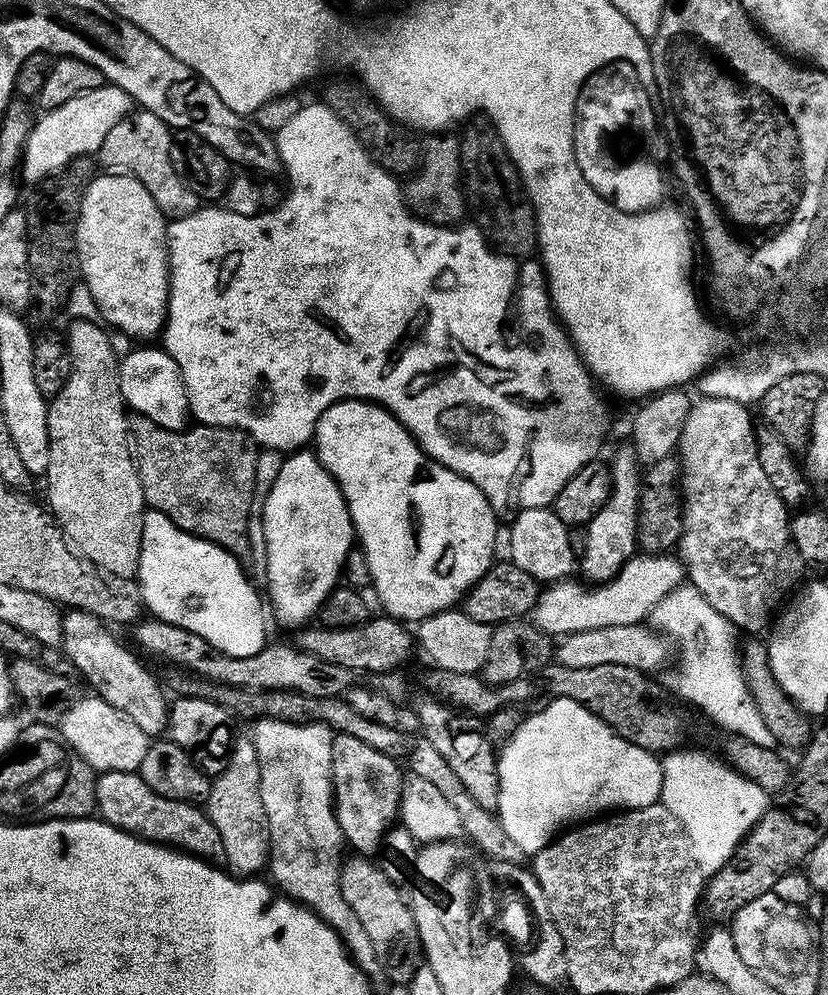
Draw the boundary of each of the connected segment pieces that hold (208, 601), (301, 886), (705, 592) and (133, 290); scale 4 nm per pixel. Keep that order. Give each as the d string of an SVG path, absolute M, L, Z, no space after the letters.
M145 511L140 538L138 591L143 607L157 620L206 638L213 650L250 658L266 647L264 608L245 569L226 550L183 532L166 514Z
M260 718L255 721L254 739L258 750L258 766L260 767L260 793L262 806L268 819L270 834L270 850L268 851L267 871L272 872L271 879L275 887L285 896L310 909L320 916L335 932L347 948L349 956L355 960L361 972L369 978L375 978L382 972L382 957L374 950L374 942L370 942L370 934L358 922L354 910L342 898L340 889L340 844L345 843L344 835L338 824L334 811L334 793L332 790L332 742L334 733L325 724L315 722L297 722L294 720L269 720Z
M706 396L697 399L693 403L690 414L686 414L686 426L682 426L682 438L678 449L680 462L678 483L682 493L682 511L684 513L684 525L682 526L682 534L678 545L678 559L683 565L687 583L693 584L702 594L702 598L706 598L706 602L710 602L710 606L714 606L714 610L718 610L718 614L722 614L722 618L726 618L731 624L735 624L741 633L760 634L764 627L766 627L765 629L769 627L774 613L785 603L789 593L801 583L800 575L806 571L806 565L792 541L790 510L784 505L782 498L778 498L778 490L774 490L774 486L770 486L770 478L766 478L766 470L762 470L762 462L758 462L758 446L756 445L758 424L757 421L752 421L752 416L748 412L751 412L749 405L742 402L734 402L730 398Z
M97 174L88 183L88 189L84 191L84 197L80 203L80 219L76 222L76 258L80 261L80 276L82 284L88 287L88 292L92 295L92 300L96 303L98 311L104 315L105 325L113 324L120 332L125 332L128 336L137 336L137 341L148 342L152 335L159 333L166 323L168 314L168 289L170 287L170 273L168 271L168 224L166 217L160 208L150 198L146 186L138 182L132 176L122 176L119 174Z

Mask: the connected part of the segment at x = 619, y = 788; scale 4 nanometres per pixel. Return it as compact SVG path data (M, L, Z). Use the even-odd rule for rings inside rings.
M563 694L557 695L555 698L557 700L550 701L541 712L536 712L533 716L525 715L523 719L521 719L518 730L514 730L514 734L511 738L504 741L496 758L498 802L496 803L494 812L500 821L502 830L506 830L510 842L514 842L514 846L518 846L518 850L522 854L541 852L547 844L551 844L552 841L556 839L558 830L567 829L577 822L588 822L593 818L599 817L601 814L612 814L617 810L645 808L646 806L657 803L660 798L660 791L662 790L662 774L664 773L664 769L661 761L657 759L653 753L642 750L630 742L626 742L626 738L622 738L614 729L602 723L594 713L590 710L586 710L586 706L582 706L577 700L572 700Z

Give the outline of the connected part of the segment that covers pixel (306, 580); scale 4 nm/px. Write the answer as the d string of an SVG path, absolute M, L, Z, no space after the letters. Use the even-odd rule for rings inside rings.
M297 450L284 456L278 478L270 486L269 496L264 500L264 526L266 538L266 580L268 596L272 599L272 608L276 611L276 620L280 624L304 626L308 620L319 613L324 599L337 587L344 572L344 563L354 546L354 529L348 513L348 503L344 501L342 490L336 480L325 470L315 451Z

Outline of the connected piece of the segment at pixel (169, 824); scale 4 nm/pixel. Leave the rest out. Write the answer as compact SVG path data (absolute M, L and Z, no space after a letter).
M139 771L99 773L96 778L96 812L105 824L113 824L141 840L163 844L209 862L224 859L222 838L218 838L218 830L214 830L214 822L210 822L207 811L194 804L154 794L154 790L142 782Z

